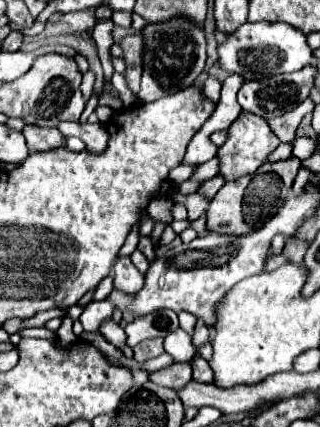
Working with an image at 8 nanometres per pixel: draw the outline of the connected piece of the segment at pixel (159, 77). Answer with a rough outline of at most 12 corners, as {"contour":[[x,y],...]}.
{"contour":[[183,18],[147,24],[139,102],[195,82],[205,34]]}

